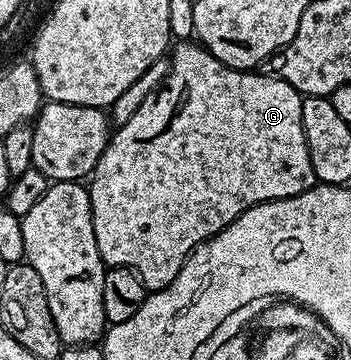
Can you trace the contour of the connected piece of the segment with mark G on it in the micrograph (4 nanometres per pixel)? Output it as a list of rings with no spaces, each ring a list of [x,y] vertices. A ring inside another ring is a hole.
[[[181,42],[172,49],[168,57],[169,69],[163,82],[147,98],[143,98],[143,106],[127,118],[125,124],[120,125],[110,135],[109,144],[103,150],[99,162],[94,166],[91,179],[88,181],[89,201],[93,211],[93,225],[95,226],[95,242],[99,246],[101,260],[109,268],[130,268],[143,281],[149,292],[157,292],[160,288],[173,281],[175,274],[183,266],[183,262],[205,240],[210,240],[219,234],[239,214],[243,214],[256,204],[266,204],[268,200],[282,200],[303,194],[314,184],[318,183],[315,170],[311,166],[311,154],[307,150],[307,142],[303,134],[303,114],[301,113],[300,92],[281,79],[276,74],[264,76],[261,70],[246,70],[244,68],[229,68],[219,58],[215,58],[205,47],[197,42]]]

